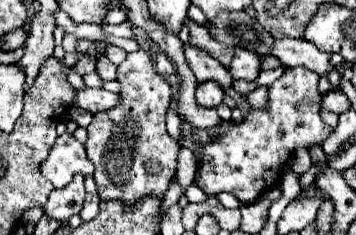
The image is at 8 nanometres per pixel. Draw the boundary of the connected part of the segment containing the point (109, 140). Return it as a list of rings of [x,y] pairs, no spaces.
[[[139,50],[133,54],[127,54],[127,58],[117,66],[117,82],[121,84],[119,96],[121,102],[113,106],[113,110],[103,110],[93,116],[93,122],[87,126],[87,156],[95,164],[95,182],[99,196],[103,200],[123,200],[123,202],[137,202],[145,194],[157,194],[163,196],[167,192],[169,182],[175,176],[177,170],[177,152],[179,144],[167,134],[165,128],[165,114],[171,104],[171,86],[163,80],[159,72],[155,72],[153,58],[149,52]]]

